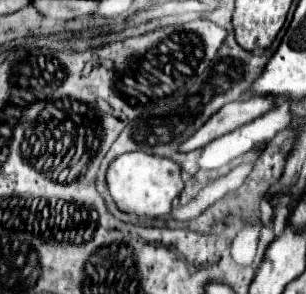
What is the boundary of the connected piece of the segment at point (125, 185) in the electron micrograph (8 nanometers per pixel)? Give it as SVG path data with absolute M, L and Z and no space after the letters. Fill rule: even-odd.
M130 152L118 156L108 172L106 182L110 188L112 198L116 200L122 212L140 216L140 218L158 218L166 216L172 210L172 202L180 196L184 182L182 182L182 168L170 158L154 158L142 152Z

